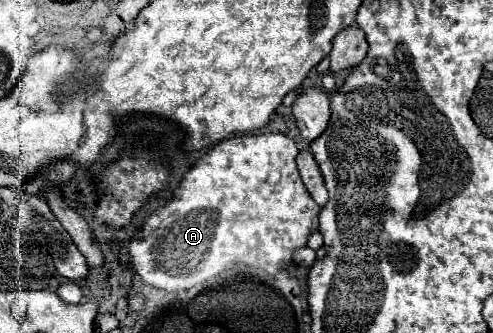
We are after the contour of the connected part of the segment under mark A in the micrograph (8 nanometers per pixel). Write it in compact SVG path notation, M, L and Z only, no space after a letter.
M244 134L218 142L184 174L172 198L144 218L136 238L126 244L126 264L146 284L166 292L186 292L198 282L218 276L236 264L258 266L270 276L286 270L292 254L306 246L308 234L318 230L318 214L322 210L300 180L296 156L298 148L294 140L284 134Z

